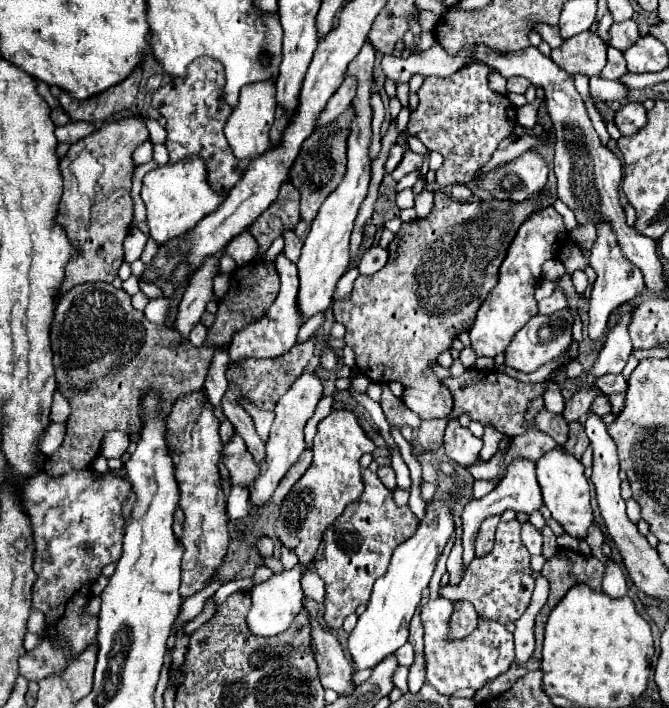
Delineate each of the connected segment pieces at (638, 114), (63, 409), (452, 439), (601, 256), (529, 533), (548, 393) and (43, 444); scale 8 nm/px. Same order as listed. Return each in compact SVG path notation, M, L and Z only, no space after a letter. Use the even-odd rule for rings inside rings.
M628 102L624 104L616 114L614 114L614 124L620 130L622 136L632 136L636 134L644 124L646 124L646 110L638 102Z
M56 392L56 394L54 394L52 408L50 408L50 420L52 420L52 422L66 422L68 414L70 414L70 404L68 404L68 400L66 400L60 392Z
M450 420L444 434L444 452L448 460L468 468L478 460L480 450L482 450L482 440L472 436L468 428L462 428L458 420Z
M596 224L596 240L594 240L592 252L590 252L590 266L596 272L596 282L592 288L592 296L590 296L590 338L598 340L604 334L608 316L624 302L632 300L638 292L642 292L644 288L644 278L642 272L632 266L628 260L624 260L622 252L620 252L620 244L616 240L616 234L612 232L612 228L608 224ZM596 246L596 250L594 250Z
M530 522L522 524L522 542L530 554L542 554L542 536Z
M546 380L544 386L546 386L546 390L544 390L544 406L546 406L546 410L554 412L554 414L562 414L564 398L560 394L560 386L552 384L552 380Z
M65 423L48 424L48 428L46 428L44 434L42 434L42 440L38 442L38 450L40 450L44 456L53 454L58 450L60 444L62 444L64 434L66 434Z

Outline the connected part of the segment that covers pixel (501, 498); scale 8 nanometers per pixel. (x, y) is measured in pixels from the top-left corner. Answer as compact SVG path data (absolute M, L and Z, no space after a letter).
M514 460L512 464L508 464L508 472L504 474L504 480L498 482L498 486L486 494L484 498L480 500L470 500L462 512L462 542L464 542L464 556L462 556L462 566L464 566L464 572L468 568L468 562L474 560L474 540L476 540L476 534L478 534L478 528L480 528L480 522L488 516L494 516L494 514L502 514L504 510L512 508L514 512L534 512L534 510L540 510L542 506L542 494L540 494L540 486L536 482L536 462L532 460Z

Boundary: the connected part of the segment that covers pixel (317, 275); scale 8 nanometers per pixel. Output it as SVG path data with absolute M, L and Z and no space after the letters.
M362 46L360 54L350 62L346 76L352 76L358 80L358 92L356 98L352 100L356 118L352 122L352 132L348 138L348 170L342 180L342 184L324 200L318 216L314 218L310 232L304 240L302 254L298 260L298 276L300 276L300 288L298 288L298 308L302 322L312 318L314 314L326 310L332 304L332 294L336 288L338 278L348 270L350 264L350 234L354 226L354 218L358 214L360 204L364 202L368 194L368 184L370 184L370 158L368 158L368 148L372 140L372 108L370 108L370 84L372 84L372 66L374 66L374 48L372 46Z

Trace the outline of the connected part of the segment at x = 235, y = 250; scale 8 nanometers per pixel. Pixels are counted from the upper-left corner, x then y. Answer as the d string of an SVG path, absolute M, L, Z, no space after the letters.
M244 230L240 236L234 236L234 238L226 244L226 248L228 248L228 254L230 254L240 266L248 264L252 258L258 256L258 244L256 244L256 240L252 238L252 234L246 232L246 230Z

